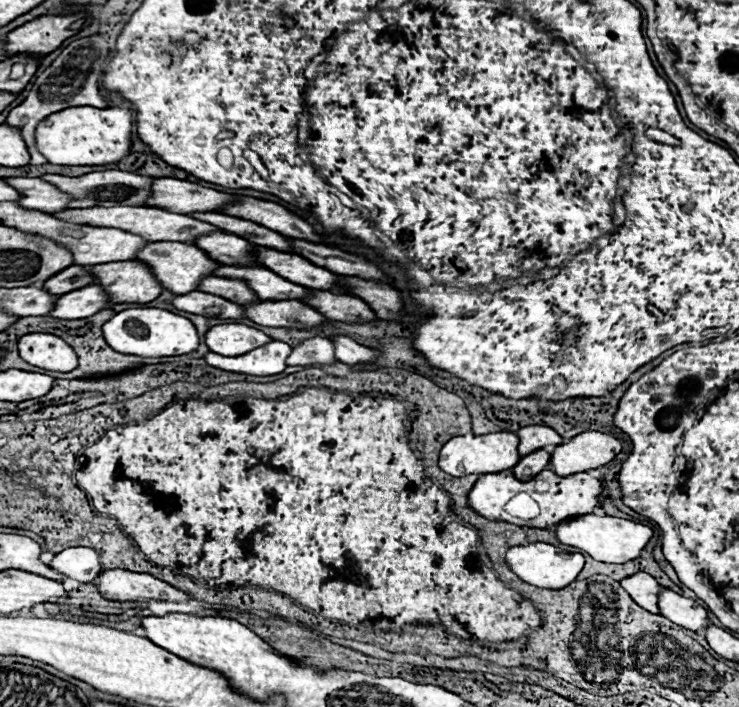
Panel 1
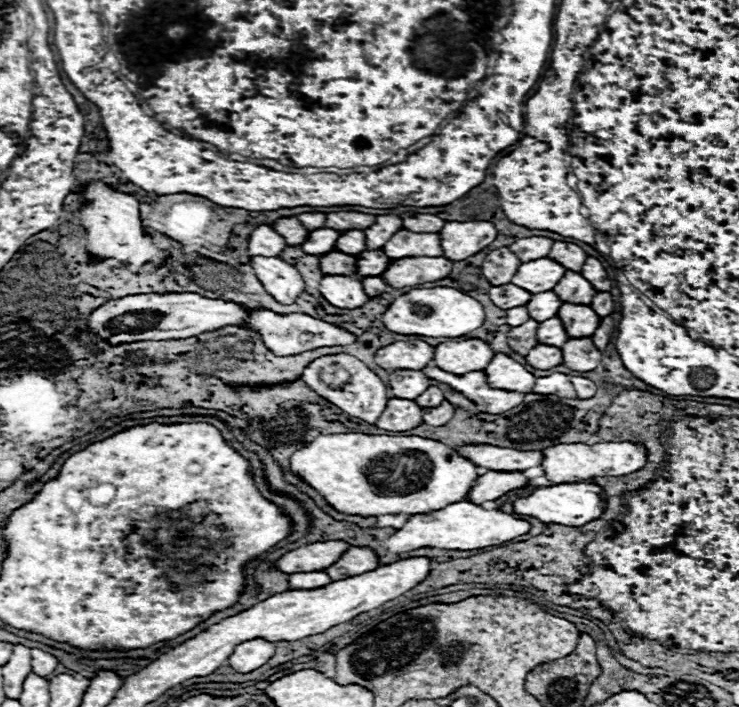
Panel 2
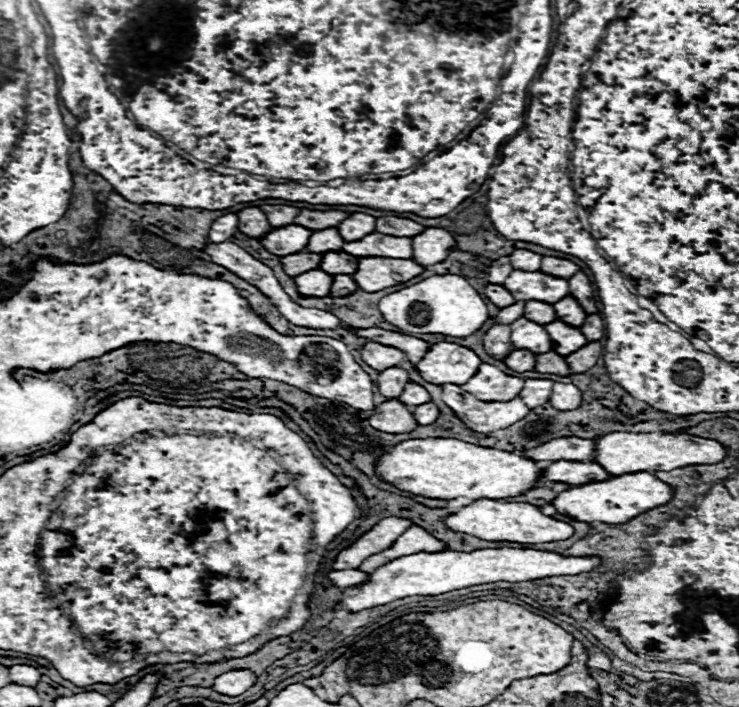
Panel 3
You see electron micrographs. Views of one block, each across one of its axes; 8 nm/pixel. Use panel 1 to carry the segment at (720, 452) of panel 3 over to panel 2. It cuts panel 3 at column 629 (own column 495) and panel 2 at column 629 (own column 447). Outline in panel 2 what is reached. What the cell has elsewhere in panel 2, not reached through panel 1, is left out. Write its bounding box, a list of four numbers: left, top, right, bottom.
[542,442,646,484]

